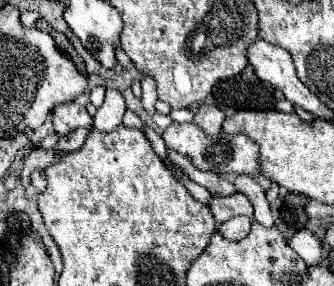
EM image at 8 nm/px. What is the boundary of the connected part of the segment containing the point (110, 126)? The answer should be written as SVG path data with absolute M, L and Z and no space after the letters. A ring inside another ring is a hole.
M106 90L104 104L98 108L92 126L100 132L112 132L114 128L122 126L124 112L126 112L124 96L118 90Z

